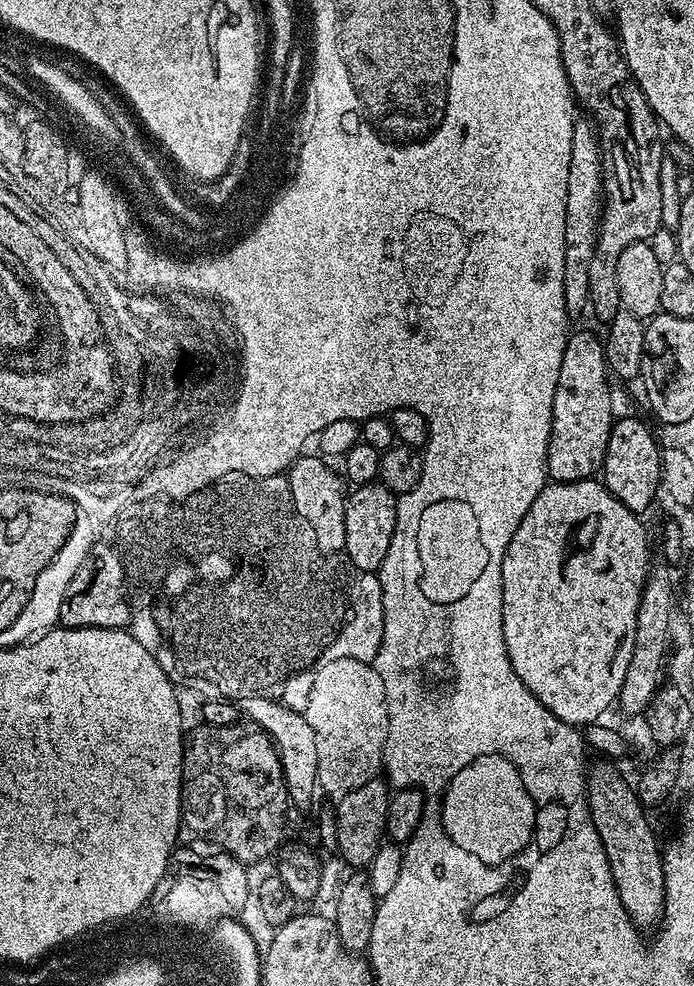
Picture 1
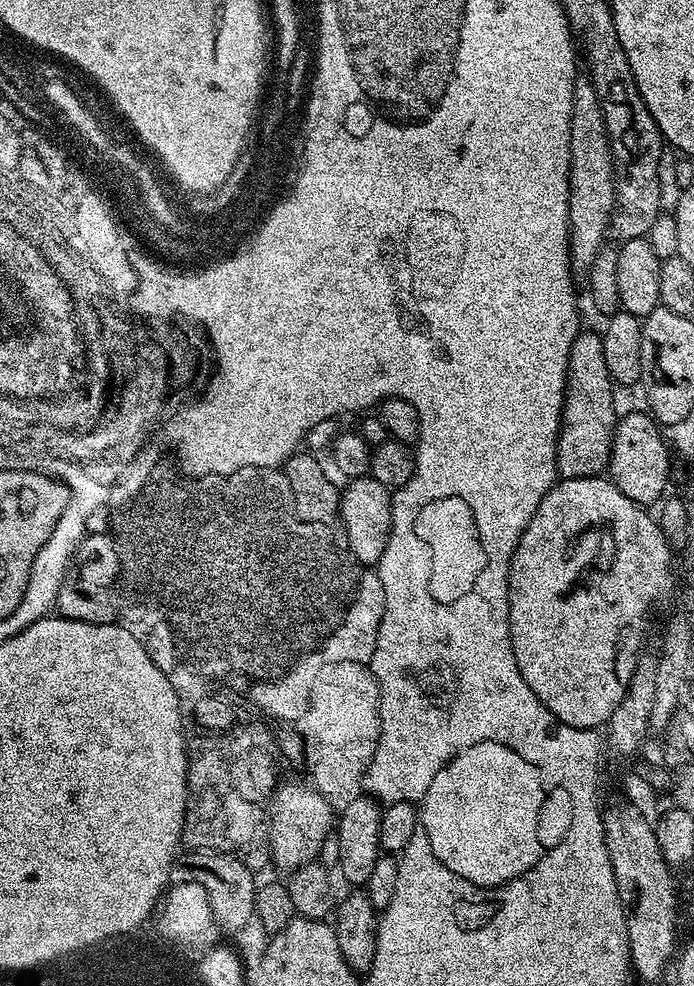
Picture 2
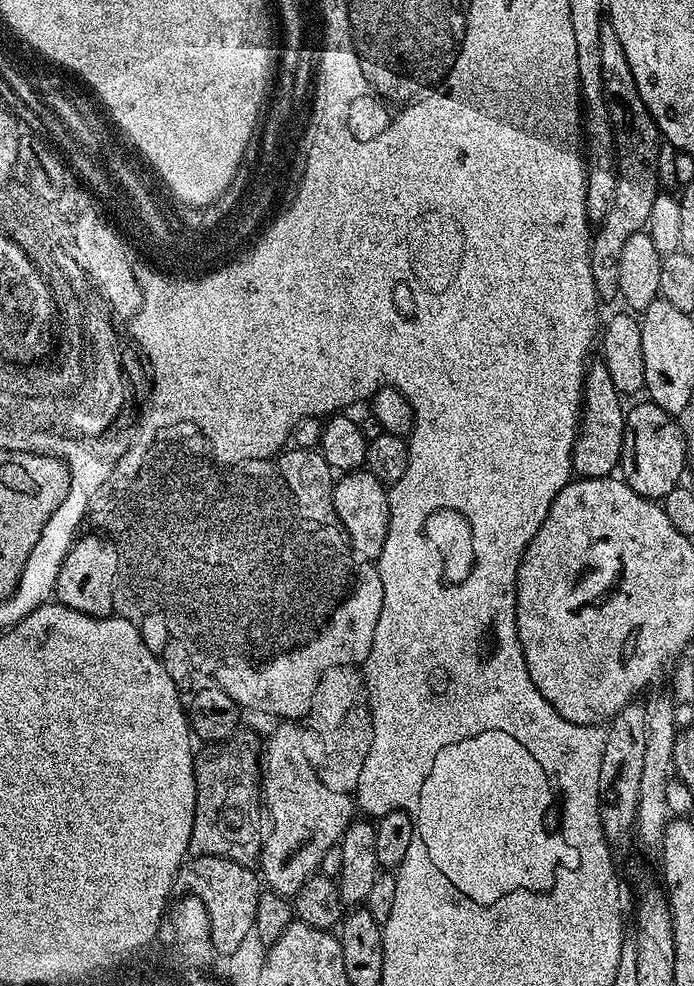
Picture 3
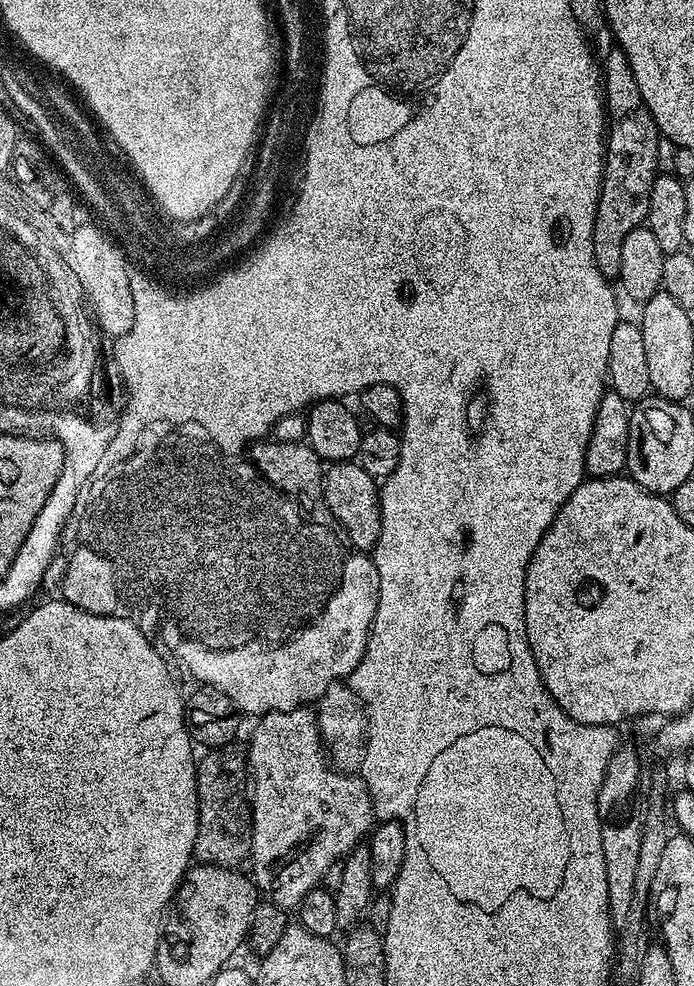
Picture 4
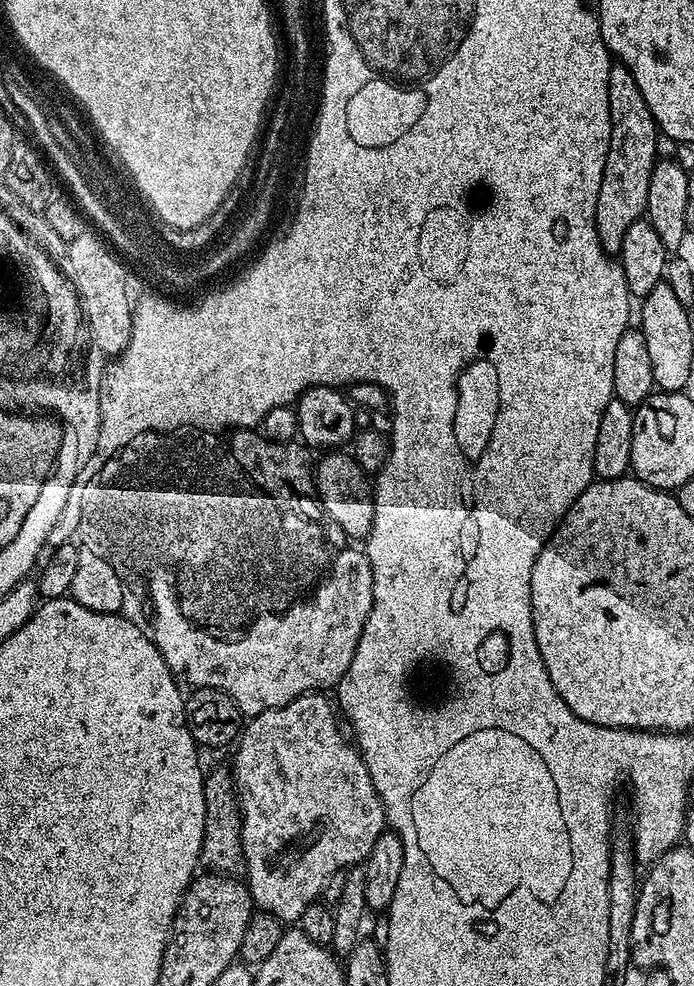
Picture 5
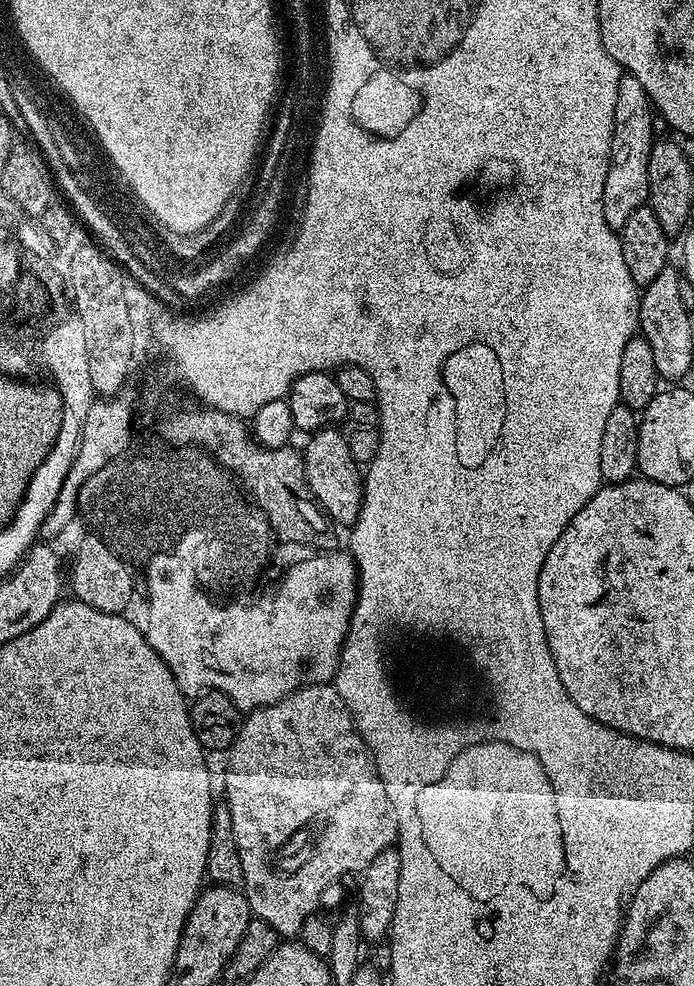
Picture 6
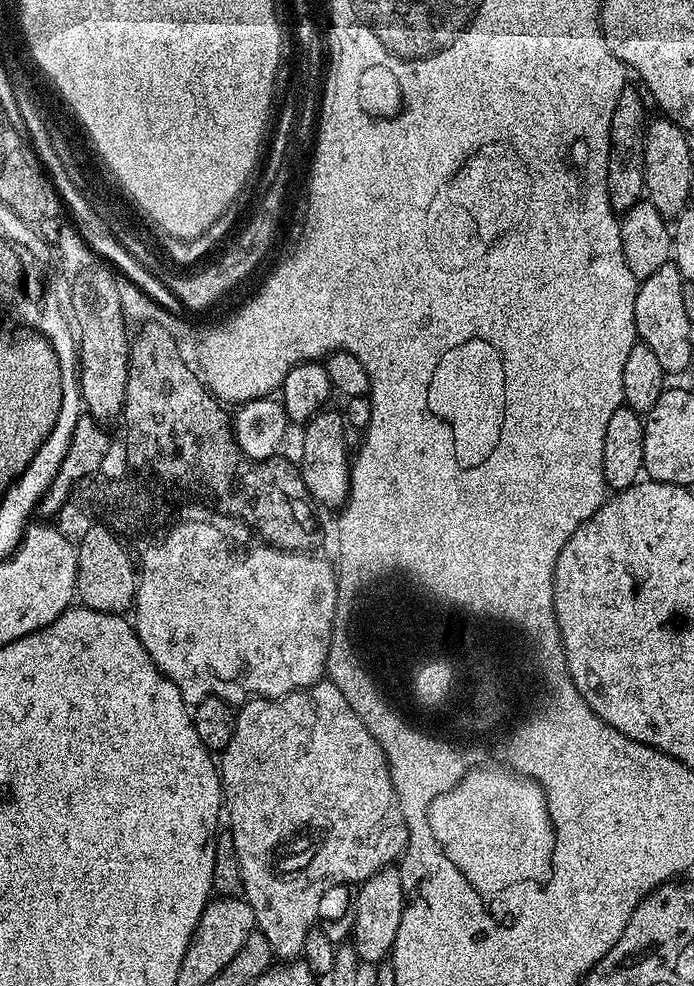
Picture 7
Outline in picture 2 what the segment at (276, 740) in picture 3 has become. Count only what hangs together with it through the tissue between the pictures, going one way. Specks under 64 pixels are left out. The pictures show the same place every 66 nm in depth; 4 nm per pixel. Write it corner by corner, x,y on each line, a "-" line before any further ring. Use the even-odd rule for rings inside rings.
299,779
290,786
281,783
271,806
270,825
271,863
285,870
293,870
320,856
320,847
334,832
334,808
311,783
304,784

